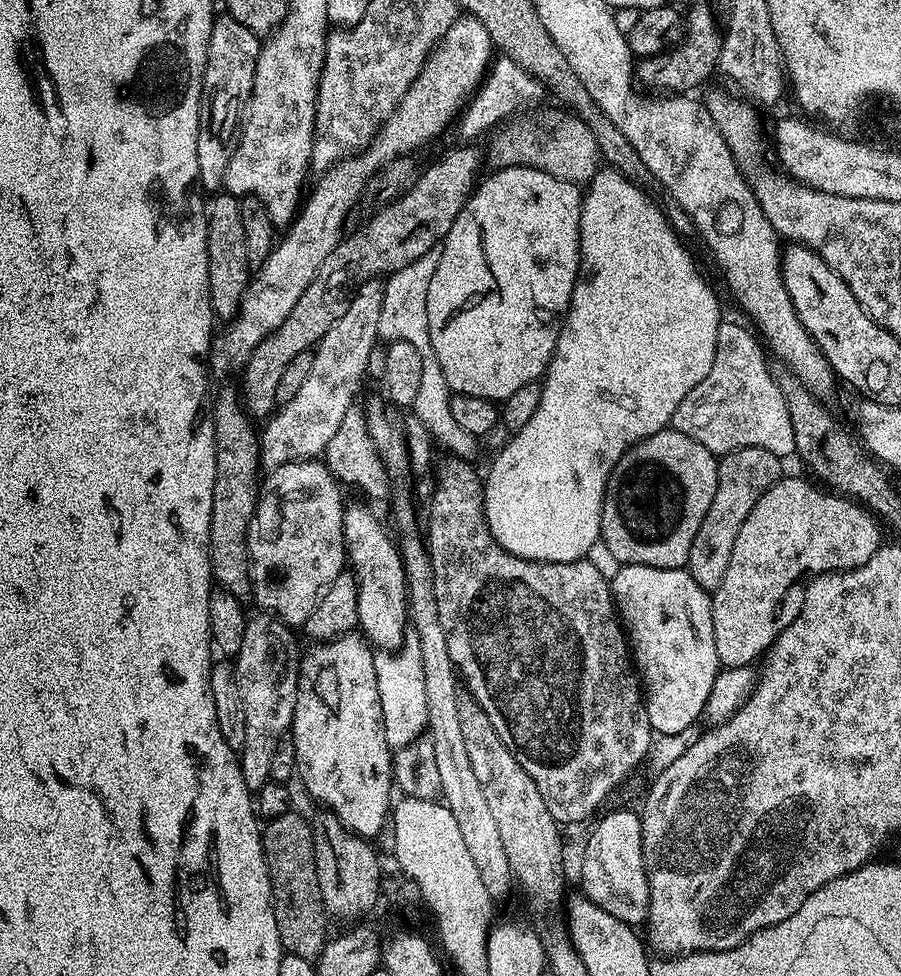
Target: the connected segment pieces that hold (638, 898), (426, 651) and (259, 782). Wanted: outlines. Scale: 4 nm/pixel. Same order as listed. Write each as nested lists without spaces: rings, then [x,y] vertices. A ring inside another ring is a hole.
[[[635,811],[608,812],[602,816],[595,821],[596,829],[588,836],[584,861],[580,864],[583,895],[587,896],[590,902],[602,906],[606,914],[614,914],[614,918],[633,926],[643,925],[648,918],[650,890],[642,858],[640,817]]]
[[[406,497],[396,500],[396,518],[400,521],[401,532],[408,536],[401,541],[400,548],[404,558],[404,574],[408,584],[408,603],[410,622],[415,628],[414,636],[420,640],[422,669],[426,684],[426,714],[428,725],[427,739],[434,746],[434,762],[438,765],[438,782],[442,803],[454,814],[458,822],[467,852],[471,853],[478,866],[479,877],[486,890],[493,898],[499,898],[514,888],[514,877],[506,850],[502,847],[502,838],[498,835],[498,826],[490,814],[490,805],[486,803],[486,794],[478,786],[478,777],[470,767],[470,758],[466,755],[466,745],[462,739],[462,726],[458,719],[458,673],[450,662],[450,650],[446,650],[446,634],[442,622],[438,622],[438,606],[432,593],[432,564],[428,560],[428,550],[423,539],[412,536],[416,532],[416,516],[412,513],[412,504]]]
[[[267,614],[253,615],[246,626],[246,635],[242,637],[242,650],[234,658],[234,671],[238,690],[242,690],[242,710],[246,710],[246,742],[239,749],[240,769],[242,778],[249,790],[259,790],[270,779],[270,762],[274,762],[274,750],[278,750],[280,741],[285,739],[291,729],[294,718],[294,706],[298,698],[297,657],[292,657],[293,629],[274,616]]]

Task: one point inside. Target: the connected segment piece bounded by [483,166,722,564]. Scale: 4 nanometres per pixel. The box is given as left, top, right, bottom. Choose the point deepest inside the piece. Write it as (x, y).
(641, 330)

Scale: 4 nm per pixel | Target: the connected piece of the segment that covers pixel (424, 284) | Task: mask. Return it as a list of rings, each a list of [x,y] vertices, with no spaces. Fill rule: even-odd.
[[[442,245],[431,247],[426,254],[422,254],[417,262],[412,262],[398,272],[387,277],[384,284],[382,311],[379,314],[378,330],[379,339],[385,343],[404,341],[414,346],[414,350],[422,357],[421,389],[411,406],[413,417],[425,426],[433,439],[448,450],[451,457],[457,460],[475,461],[475,456],[480,452],[481,441],[475,436],[466,434],[462,426],[458,426],[451,417],[449,398],[452,395],[446,376],[434,357],[433,346],[430,343],[429,322],[426,316],[426,293],[432,277],[436,274],[438,262],[442,260]]]

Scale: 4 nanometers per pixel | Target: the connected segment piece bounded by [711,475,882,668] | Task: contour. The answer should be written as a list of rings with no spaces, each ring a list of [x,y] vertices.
[[[785,475],[758,498],[746,522],[742,522],[742,530],[738,530],[738,539],[734,541],[734,554],[730,554],[730,566],[726,566],[726,578],[722,578],[722,586],[711,593],[714,650],[718,650],[724,668],[747,668],[767,653],[785,625],[785,621],[780,620],[780,603],[800,579],[821,576],[823,572],[848,572],[870,562],[880,549],[881,521],[863,503],[817,487],[800,476]]]

